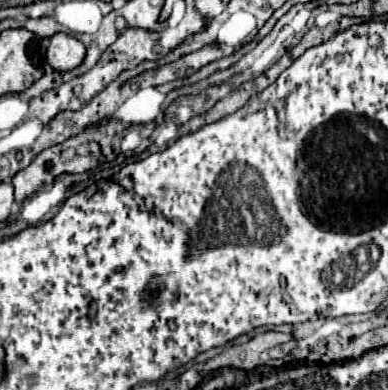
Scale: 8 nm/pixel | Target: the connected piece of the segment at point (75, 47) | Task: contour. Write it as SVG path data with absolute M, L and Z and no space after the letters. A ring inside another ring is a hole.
M55 33L51 37L51 43L47 47L47 63L57 71L69 71L75 69L85 57L85 45L67 35L67 33Z

